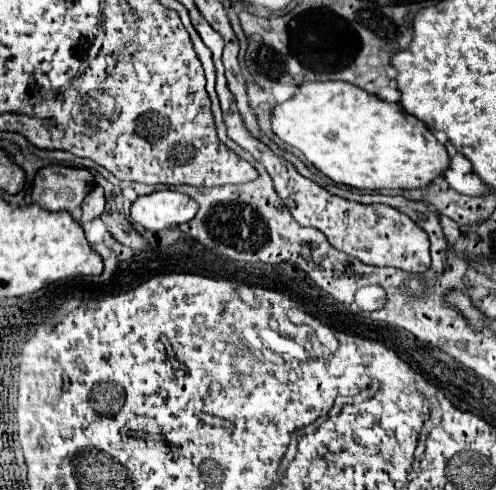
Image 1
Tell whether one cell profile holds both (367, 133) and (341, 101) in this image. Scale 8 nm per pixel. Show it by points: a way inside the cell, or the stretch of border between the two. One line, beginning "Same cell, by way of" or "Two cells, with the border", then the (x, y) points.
Same cell, by way of (347, 118)

